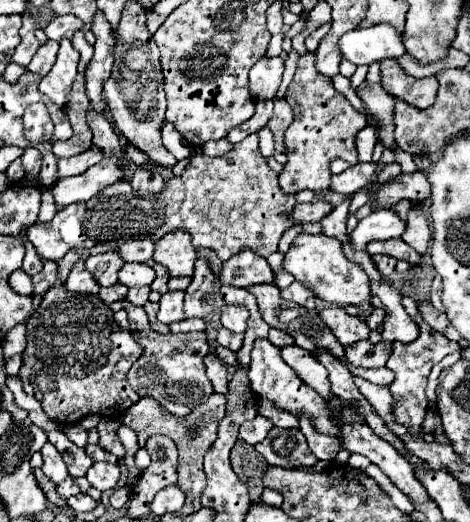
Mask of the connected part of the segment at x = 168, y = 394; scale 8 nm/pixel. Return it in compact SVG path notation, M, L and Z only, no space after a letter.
M127 299L125 311L131 321L131 333L145 345L145 353L139 357L139 361L133 363L129 369L129 385L139 393L139 397L153 397L161 403L161 407L173 415L189 415L197 405L205 403L213 395L211 381L205 375L203 357L209 353L207 335L205 333L155 333L149 325L147 313L143 307L135 307Z

